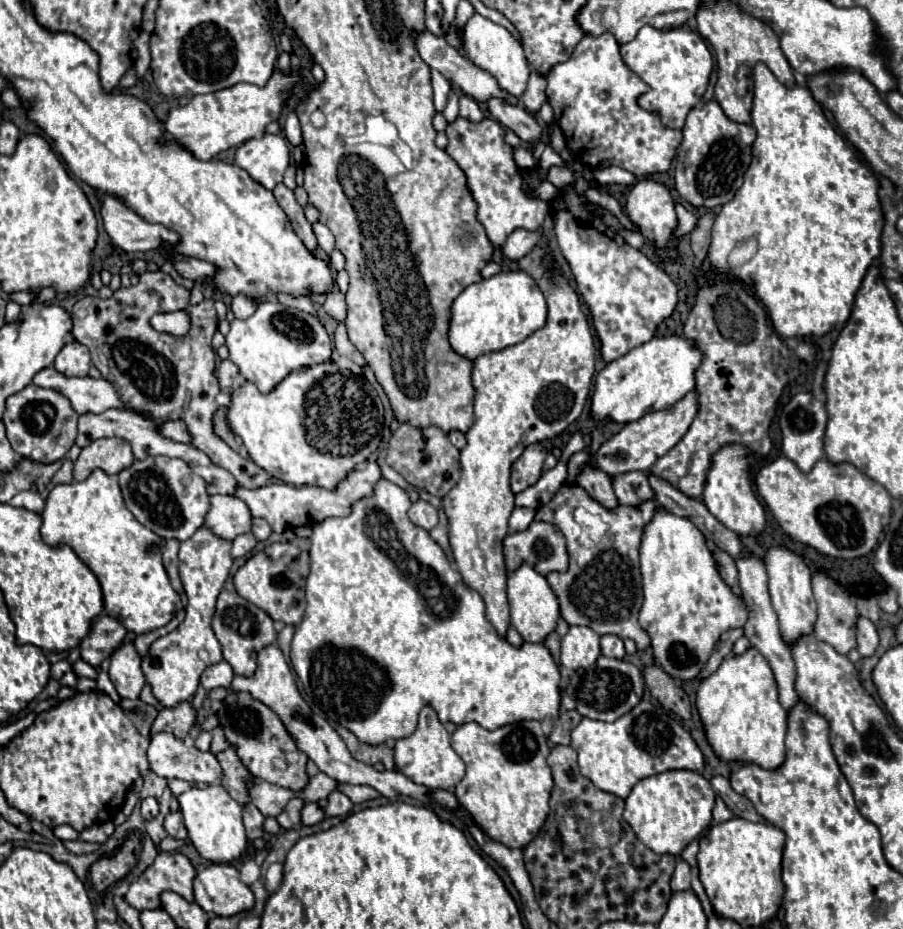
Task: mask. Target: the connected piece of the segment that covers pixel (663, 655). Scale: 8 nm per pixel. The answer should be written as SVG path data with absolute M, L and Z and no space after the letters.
M667 510L655 512L653 520L645 526L641 548L641 576L643 576L643 608L639 612L639 624L651 638L653 658L655 662L675 680L695 680L699 672L707 664L715 642L723 632L733 630L735 626L743 626L747 620L747 606L743 598L735 598L715 570L715 562L711 562L711 552L707 550L705 536L699 528L687 520L679 518Z

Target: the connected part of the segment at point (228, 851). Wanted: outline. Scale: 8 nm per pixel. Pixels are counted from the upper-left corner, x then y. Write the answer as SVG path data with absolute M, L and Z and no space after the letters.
M211 784L205 788L189 788L179 798L179 806L185 818L185 828L189 832L191 844L197 852L215 864L233 864L247 850L247 836L241 820L241 806L223 790L219 784Z

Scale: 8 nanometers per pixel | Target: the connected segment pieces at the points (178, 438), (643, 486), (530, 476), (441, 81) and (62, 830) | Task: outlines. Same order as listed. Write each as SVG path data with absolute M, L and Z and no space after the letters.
M179 420L159 424L159 430L161 430L167 438L171 438L171 440L175 440L175 442L187 442L187 444L191 444L191 436L187 434L187 428L185 428L183 422L179 422Z
M631 472L613 478L613 490L623 506L639 506L647 500L655 500L655 492L649 486L645 472Z
M531 444L511 466L511 490L513 494L523 492L541 478L541 468L545 462L547 450L541 444Z
M431 70L431 84L433 84L433 100L435 100L435 110L443 112L447 104L447 94L451 90L451 82L437 70Z
M61 824L55 828L55 836L62 841L77 840L79 838L79 832L73 830L69 824Z

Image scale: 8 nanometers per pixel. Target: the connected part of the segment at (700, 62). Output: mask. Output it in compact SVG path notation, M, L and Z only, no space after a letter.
M643 26L631 42L621 46L621 58L627 68L633 70L651 88L651 92L639 98L639 106L659 112L663 124L669 128L683 128L689 110L703 98L709 74L713 70L713 58L703 38L697 32L689 32L683 28L665 32Z

